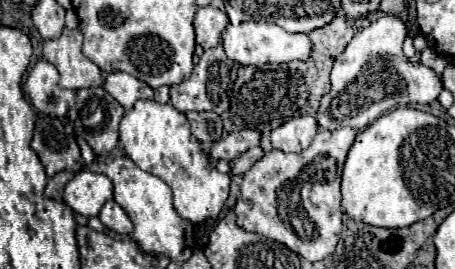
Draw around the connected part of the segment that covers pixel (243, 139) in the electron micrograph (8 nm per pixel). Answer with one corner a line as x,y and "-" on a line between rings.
242,129
236,133
230,133
226,137
222,137
220,141
212,143
208,157
214,161
226,159
226,161
234,161
236,157
240,157
246,149
258,145
260,141
260,133
258,131
250,131
250,129

